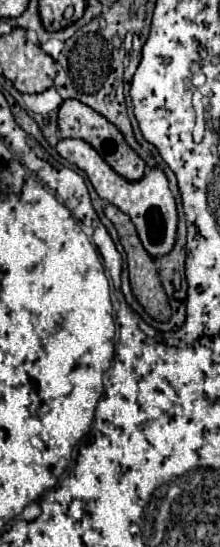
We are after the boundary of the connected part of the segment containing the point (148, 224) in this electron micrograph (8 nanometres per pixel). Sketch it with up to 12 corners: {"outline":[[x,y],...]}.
{"outline":[[83,140],[59,156],[89,176],[105,202],[129,214],[151,258],[175,244],[177,208],[153,168],[127,182]]}

